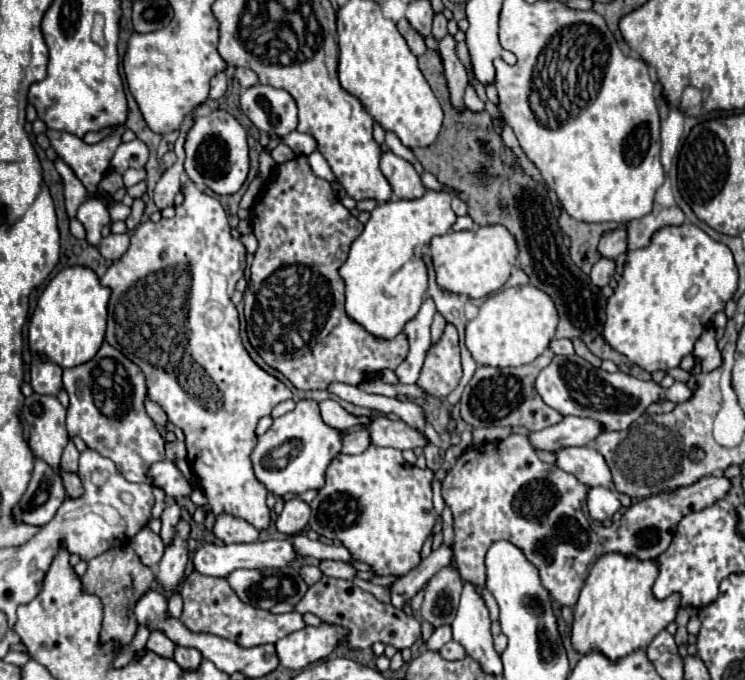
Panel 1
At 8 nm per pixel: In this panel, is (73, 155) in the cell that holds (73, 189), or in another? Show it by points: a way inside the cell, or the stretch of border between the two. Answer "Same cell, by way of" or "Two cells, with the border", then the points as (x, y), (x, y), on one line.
Two cells, with the border (58, 160), (66, 162), (74, 170), (78, 179), (86, 186), (91, 198)

